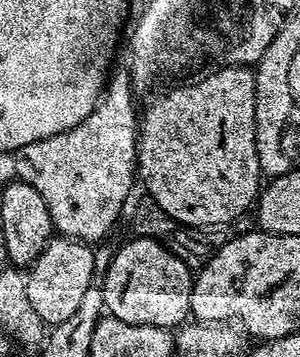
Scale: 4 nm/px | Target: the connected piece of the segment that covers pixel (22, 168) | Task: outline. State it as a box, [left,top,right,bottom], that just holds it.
[16,67,138,242]

